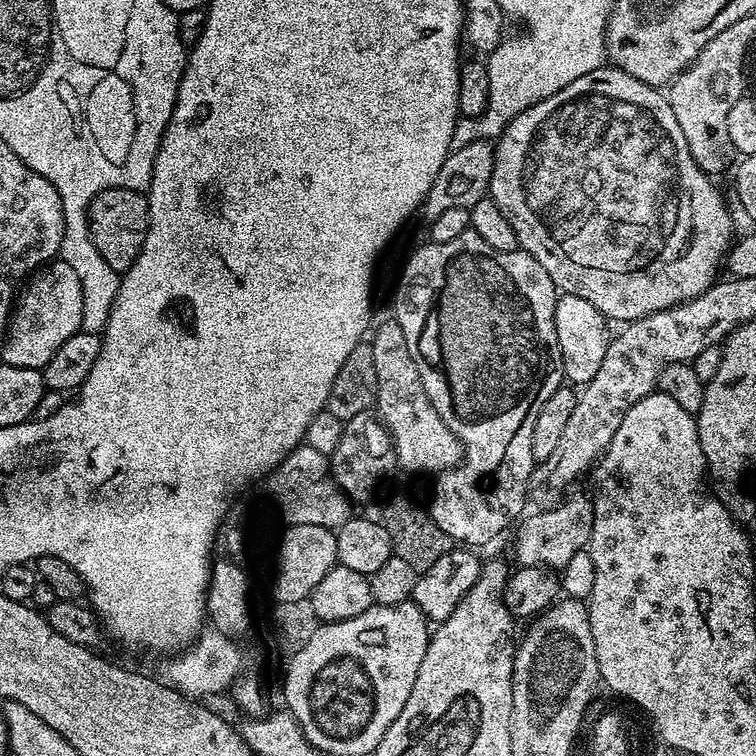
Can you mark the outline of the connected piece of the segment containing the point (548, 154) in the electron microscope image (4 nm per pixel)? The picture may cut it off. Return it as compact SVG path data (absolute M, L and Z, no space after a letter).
M611 66L598 67L590 74L582 74L582 78L574 78L574 82L570 82L570 86L558 90L558 94L550 94L550 98L538 102L530 110L522 110L522 114L518 114L518 118L511 120L504 128L502 135L495 141L494 151L496 157L492 167L492 177L488 183L488 196L496 203L498 210L502 210L502 214L506 214L510 226L514 226L514 234L518 238L520 248L530 253L538 262L538 266L542 266L542 270L546 270L546 274L550 274L550 278L561 293L569 292L570 294L578 294L578 298L586 298L586 302L591 302L593 306L598 306L598 310L605 318L613 318L612 316L635 318L637 316L649 316L658 310L676 308L680 304L685 304L688 300L698 298L698 294L702 294L707 288L712 287L717 279L716 267L719 264L721 267L722 261L725 259L726 253L734 240L734 235L732 236L732 216L728 213L728 208L724 205L724 200L720 197L719 190L712 185L715 183L710 179L708 173L703 172L698 164L694 162L694 158L690 154L690 146L686 146L686 138L683 136L681 128L678 127L678 118L674 118L674 110L669 106L668 97L661 89L651 88L646 82L638 82L638 78L626 74L620 68Z

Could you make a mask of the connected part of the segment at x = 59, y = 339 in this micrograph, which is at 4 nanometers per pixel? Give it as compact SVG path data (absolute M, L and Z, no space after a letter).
M53 258L31 273L23 288L24 293L21 296L19 293L8 321L2 360L10 366L43 369L44 364L54 358L54 350L58 350L66 338L81 331L82 284L72 267L66 266L62 259Z

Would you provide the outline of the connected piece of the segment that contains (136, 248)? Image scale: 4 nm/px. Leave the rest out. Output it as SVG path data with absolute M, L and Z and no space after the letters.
M107 188L102 190L90 202L88 207L88 232L92 235L94 246L102 258L106 258L106 266L110 266L118 274L128 271L128 267L136 261L138 254L144 249L144 239L148 229L148 197L143 191L135 188Z

